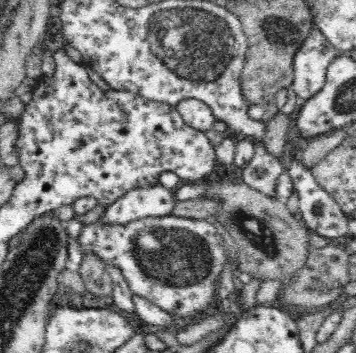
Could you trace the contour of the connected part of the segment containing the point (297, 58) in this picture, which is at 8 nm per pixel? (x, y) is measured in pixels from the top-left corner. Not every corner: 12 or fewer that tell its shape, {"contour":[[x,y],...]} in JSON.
{"contour":[[318,27],[292,59],[291,87],[310,99],[340,55]]}

